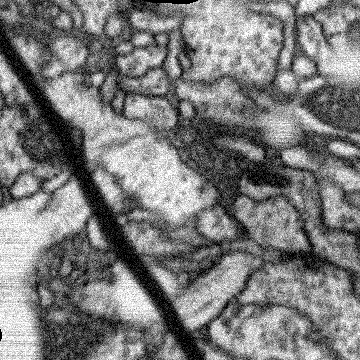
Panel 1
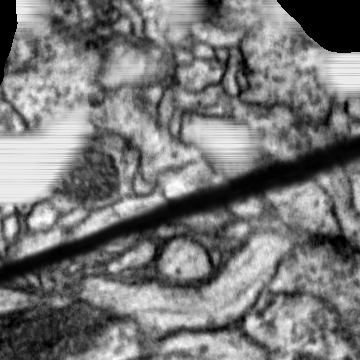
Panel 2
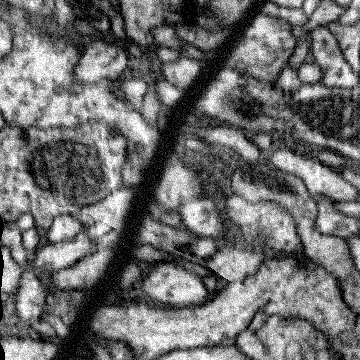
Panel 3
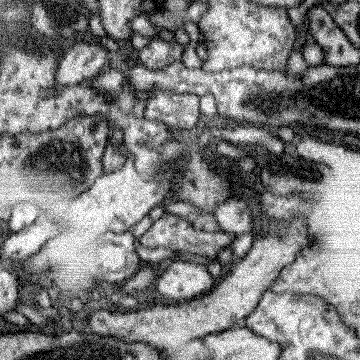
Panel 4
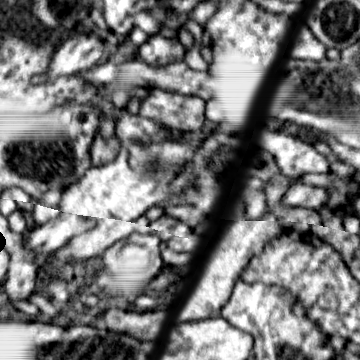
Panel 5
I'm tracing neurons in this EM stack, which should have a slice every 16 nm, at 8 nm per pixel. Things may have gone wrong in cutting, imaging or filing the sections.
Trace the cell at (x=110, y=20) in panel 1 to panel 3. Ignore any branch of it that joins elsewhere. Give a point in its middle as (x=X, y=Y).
(x=163, y=36)

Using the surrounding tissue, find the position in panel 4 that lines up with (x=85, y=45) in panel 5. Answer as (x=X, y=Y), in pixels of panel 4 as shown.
(x=86, y=54)

